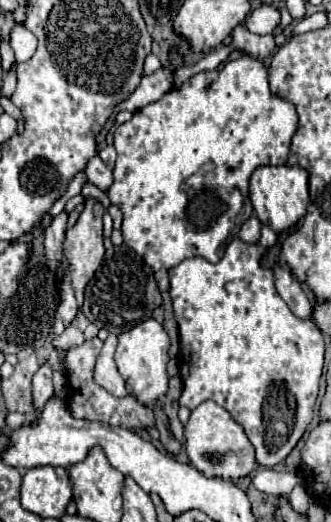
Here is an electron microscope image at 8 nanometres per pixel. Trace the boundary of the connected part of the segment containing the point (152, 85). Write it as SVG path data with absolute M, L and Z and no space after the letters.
M163 67L153 75L145 75L141 79L139 87L125 101L115 105L109 119L113 121L119 111L131 111L133 113L133 111L139 111L141 107L145 107L149 103L159 101L171 89L171 81L173 81L173 73L169 69L163 69Z

